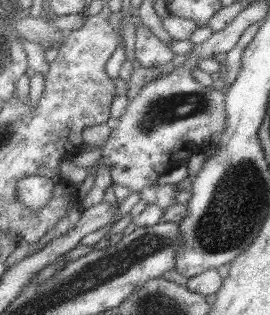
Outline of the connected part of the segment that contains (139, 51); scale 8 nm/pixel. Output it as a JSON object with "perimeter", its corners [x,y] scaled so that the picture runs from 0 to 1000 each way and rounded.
{"perimeter":[[[511,79],[504,83],[496,175],[515,210],[563,216],[581,229],[585,213],[633,194],[648,168],[552,92]]]}

